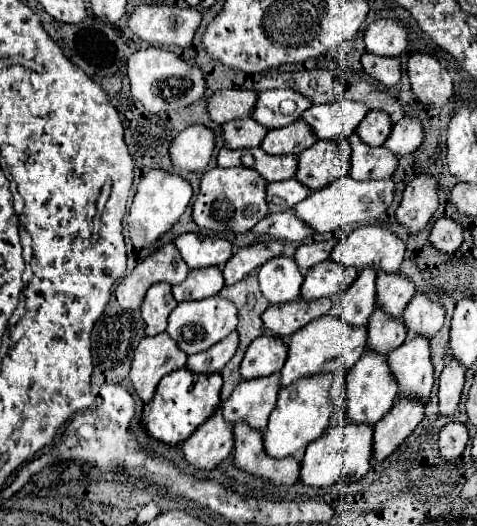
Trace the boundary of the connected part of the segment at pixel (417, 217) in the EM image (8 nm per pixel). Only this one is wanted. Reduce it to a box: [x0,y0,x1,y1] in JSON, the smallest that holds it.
[396,175,438,233]

